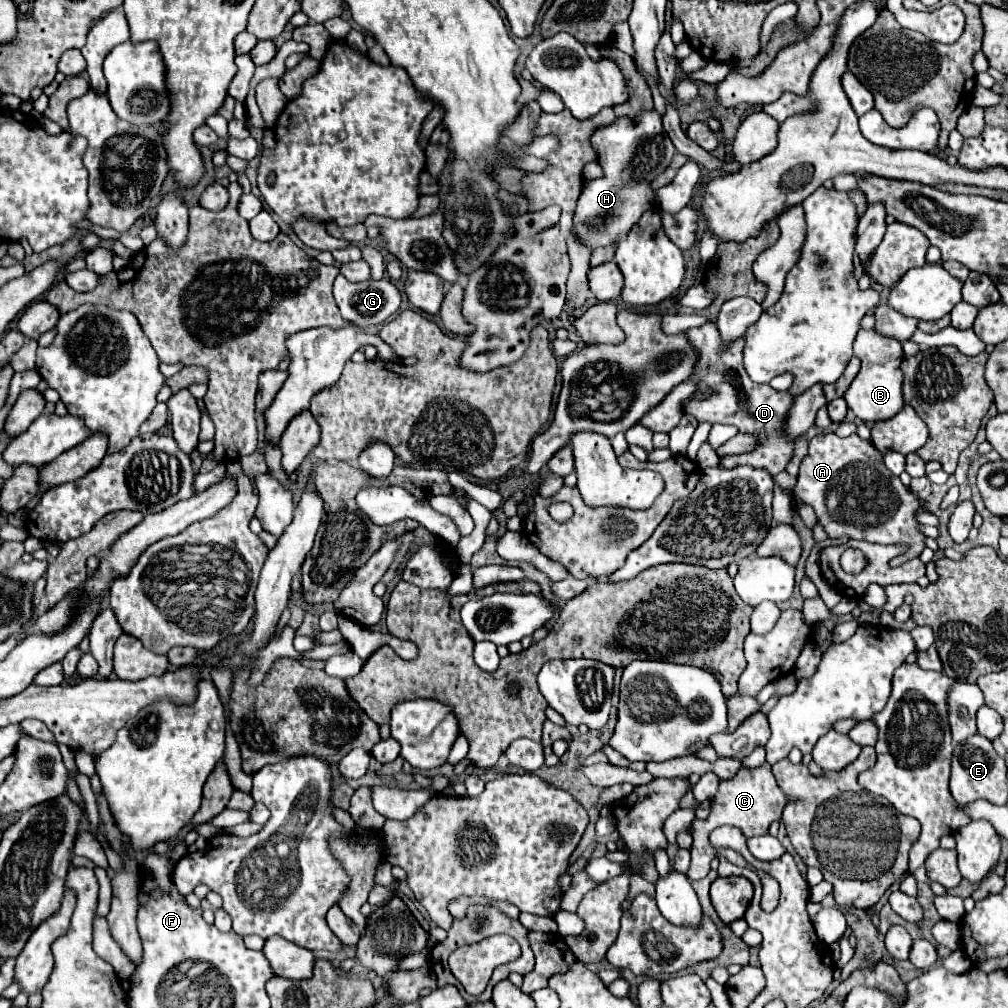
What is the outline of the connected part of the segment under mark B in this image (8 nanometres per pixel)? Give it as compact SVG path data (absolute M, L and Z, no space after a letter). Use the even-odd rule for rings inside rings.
M859 331L853 343L853 355L861 359L861 371L845 393L849 409L855 413L855 417L859 417L865 423L885 421L897 415L899 409L905 405L901 393L901 383L903 383L901 361L905 357L901 343L895 339L887 339L875 331Z

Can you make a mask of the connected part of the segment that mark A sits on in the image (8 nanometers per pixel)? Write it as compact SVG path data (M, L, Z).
M823 433L813 437L809 453L801 461L793 493L815 509L817 521L827 531L829 539L849 537L875 543L909 543L909 551L892 559L891 567L919 557L927 547L927 537L919 529L921 523L917 519L925 501L905 487L899 477L889 475L883 455L871 441L863 441L859 435L841 439L835 433Z

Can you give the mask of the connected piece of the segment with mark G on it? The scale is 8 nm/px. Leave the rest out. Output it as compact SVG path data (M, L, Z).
M337 275L333 283L333 297L345 321L367 329L369 325L383 323L401 305L399 289L389 279L369 279L351 283L343 275Z

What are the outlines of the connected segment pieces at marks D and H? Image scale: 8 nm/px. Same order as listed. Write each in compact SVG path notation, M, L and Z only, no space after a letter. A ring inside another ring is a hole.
M707 323L705 327L697 327L697 329L687 329L683 331L683 335L687 335L689 343L693 345L693 349L697 351L697 363L695 369L691 373L689 379L693 379L697 383L695 393L683 401L683 413L691 413L691 417L695 417L697 421L707 421L707 423L727 423L727 425L735 425L739 429L739 433L749 433L749 435L757 435L757 447L751 453L745 455L725 455L719 459L719 465L729 469L729 467L737 467L737 465L753 465L757 469L767 469L771 475L777 475L781 471L785 471L787 463L793 457L793 439L789 439L789 435L785 433L785 421L787 421L787 413L789 407L793 405L793 395L789 395L789 391L775 391L771 385L759 385L753 383L741 363L741 351L745 343L731 343L731 345L723 345L721 343L721 333L717 331L715 323ZM697 391L701 391L705 395L705 399L697 399Z
M651 109L639 111L635 117L617 117L613 123L597 127L591 135L591 147L603 167L603 177L585 183L573 215L571 233L581 245L597 249L609 247L625 237L641 215L655 205L655 189L651 183L671 165L675 145L663 129L661 115Z

